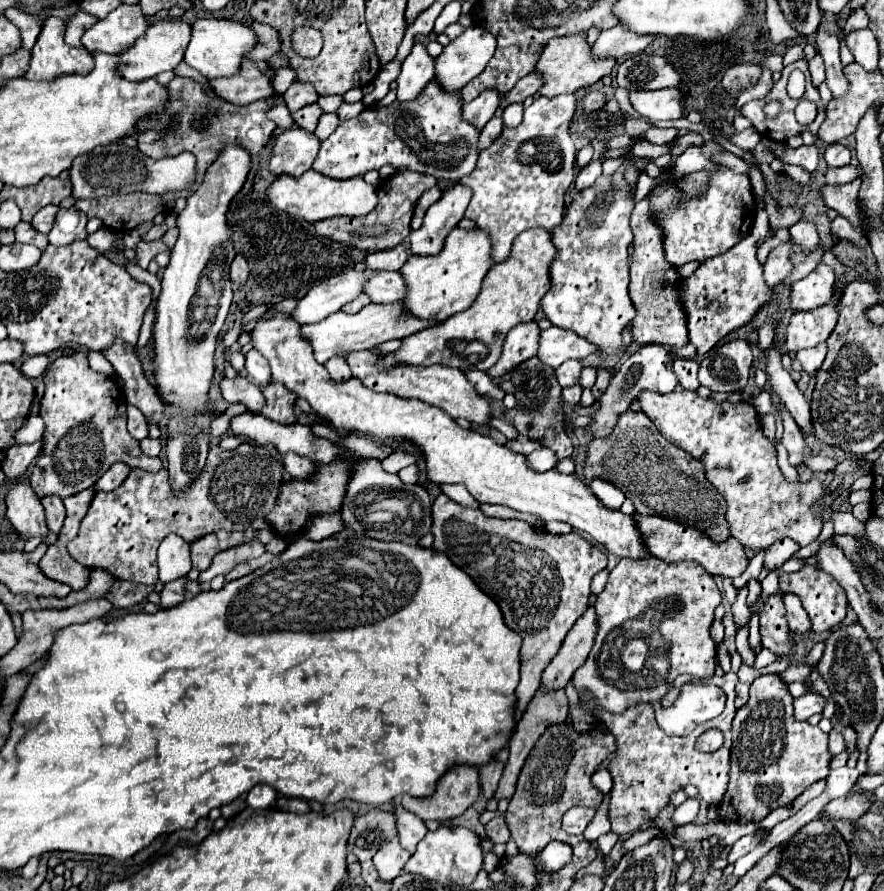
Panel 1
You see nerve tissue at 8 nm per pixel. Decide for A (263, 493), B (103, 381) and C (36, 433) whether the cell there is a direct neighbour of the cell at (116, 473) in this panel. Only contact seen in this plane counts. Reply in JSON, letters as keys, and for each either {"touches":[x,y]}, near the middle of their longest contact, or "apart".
{"A":{"touches":[118,487]},"B":{"touches":[110,465]},"C":"apart"}

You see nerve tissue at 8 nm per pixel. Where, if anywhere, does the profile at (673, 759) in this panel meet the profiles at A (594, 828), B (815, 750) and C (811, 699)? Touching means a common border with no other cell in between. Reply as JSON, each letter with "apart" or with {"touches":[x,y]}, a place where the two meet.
{"A":{"touches":[607,812]},"B":{"touches":[729,758]},"C":"apart"}

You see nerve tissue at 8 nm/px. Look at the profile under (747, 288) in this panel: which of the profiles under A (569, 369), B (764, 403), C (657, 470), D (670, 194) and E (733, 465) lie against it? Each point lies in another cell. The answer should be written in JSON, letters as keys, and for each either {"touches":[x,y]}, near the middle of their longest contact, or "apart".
{"A":"apart","B":"apart","C":"apart","D":{"touches":[737,242]},"E":"apart"}

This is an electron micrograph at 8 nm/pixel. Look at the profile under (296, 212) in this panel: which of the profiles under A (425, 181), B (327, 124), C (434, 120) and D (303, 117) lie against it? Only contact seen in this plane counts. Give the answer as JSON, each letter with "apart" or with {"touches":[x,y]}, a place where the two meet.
{"A":{"touches":[350,215]},"B":"apart","C":{"touches":[334,177]},"D":"apart"}

